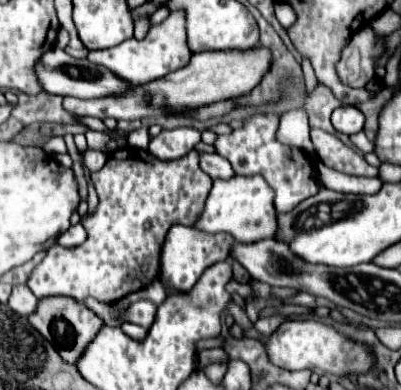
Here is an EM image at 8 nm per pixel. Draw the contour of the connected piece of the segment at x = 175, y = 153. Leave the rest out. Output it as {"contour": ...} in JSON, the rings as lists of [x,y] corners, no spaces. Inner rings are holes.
{"contour":[[[178,127],[172,131],[162,131],[158,137],[150,139],[148,151],[158,159],[180,159],[200,141],[200,131],[194,127]]]}

